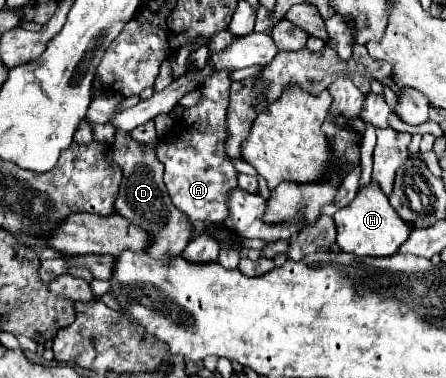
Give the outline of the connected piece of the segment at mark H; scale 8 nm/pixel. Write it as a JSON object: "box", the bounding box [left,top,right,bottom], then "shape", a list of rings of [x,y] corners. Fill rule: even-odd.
{"box":[334,183,410,257],"shape":[[[376,183],[366,185],[354,197],[354,201],[350,205],[338,209],[334,215],[334,223],[336,223],[336,233],[338,233],[336,243],[340,245],[340,249],[344,253],[354,253],[358,257],[394,255],[410,235],[406,223],[398,217],[398,213],[388,203],[388,197],[380,191],[380,187]]]}

